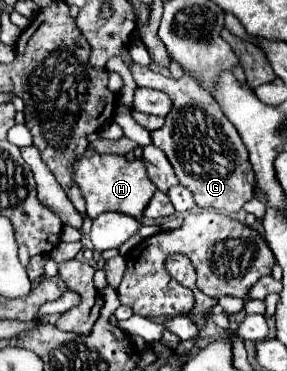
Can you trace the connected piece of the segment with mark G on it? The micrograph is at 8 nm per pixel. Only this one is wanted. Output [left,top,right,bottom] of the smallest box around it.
[130,65,254,213]

